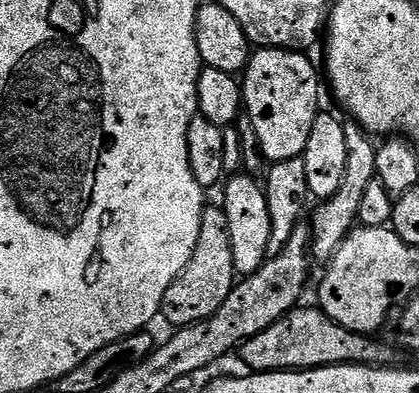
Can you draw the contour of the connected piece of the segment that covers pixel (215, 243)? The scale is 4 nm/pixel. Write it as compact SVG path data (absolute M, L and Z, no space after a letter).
M204 205L201 232L197 232L197 248L193 248L193 256L189 256L189 264L185 264L177 280L173 280L173 284L169 284L165 292L161 311L162 321L172 322L172 327L182 328L213 316L217 308L225 304L236 281L233 244L229 244L229 220L222 205Z

